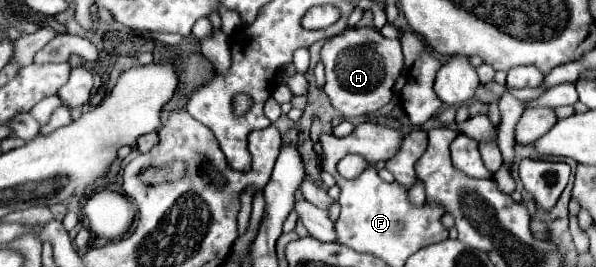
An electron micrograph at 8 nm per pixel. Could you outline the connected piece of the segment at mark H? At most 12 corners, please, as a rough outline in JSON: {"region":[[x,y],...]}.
{"region":[[372,27],[326,39],[324,91],[344,117],[390,101],[400,41]]}

